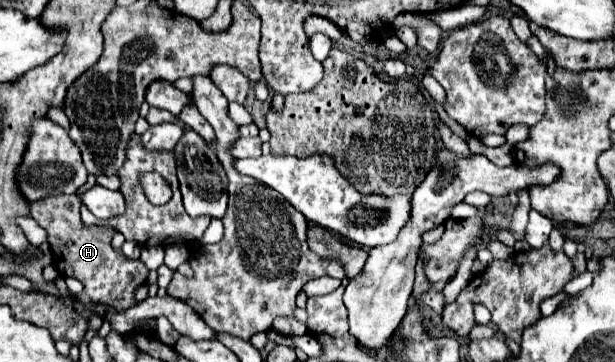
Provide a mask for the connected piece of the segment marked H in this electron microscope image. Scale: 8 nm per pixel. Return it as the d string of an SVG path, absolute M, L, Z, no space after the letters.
M76 194L38 200L30 204L30 216L48 232L48 244L58 272L80 280L84 284L84 294L92 302L102 302L116 310L126 310L136 304L134 290L146 282L148 268L140 260L130 260L122 250L112 248L114 230L102 230L102 226L86 226L82 222Z

